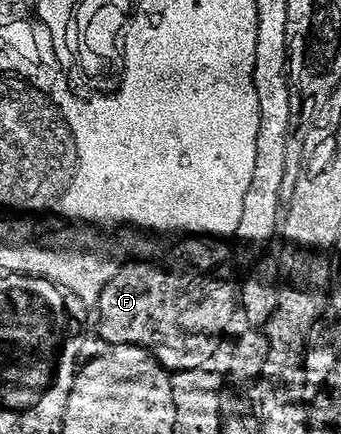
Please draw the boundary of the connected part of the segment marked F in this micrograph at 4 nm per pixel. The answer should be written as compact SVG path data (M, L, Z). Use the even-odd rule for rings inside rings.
M184 237L157 263L129 261L106 281L96 311L95 334L108 345L140 347L150 352L165 371L193 369L207 364L220 343L220 334L232 323L232 314L238 311L238 279L232 276L232 255L227 242L216 237Z

